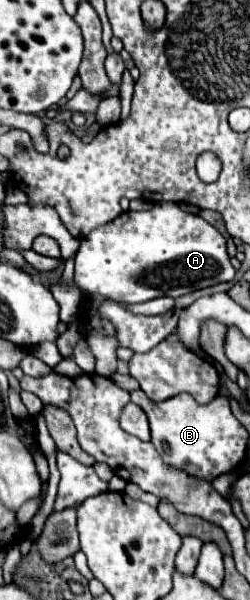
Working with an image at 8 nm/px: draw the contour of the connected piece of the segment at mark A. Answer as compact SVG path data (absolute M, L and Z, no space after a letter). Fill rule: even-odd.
M160 202L144 212L122 212L114 222L94 228L88 236L82 238L82 244L76 252L76 286L86 294L100 294L110 300L134 304L148 302L158 296L178 298L192 290L214 286L218 282L228 282L234 278L234 266L226 252L224 236L208 224L198 214L184 212L174 202Z

